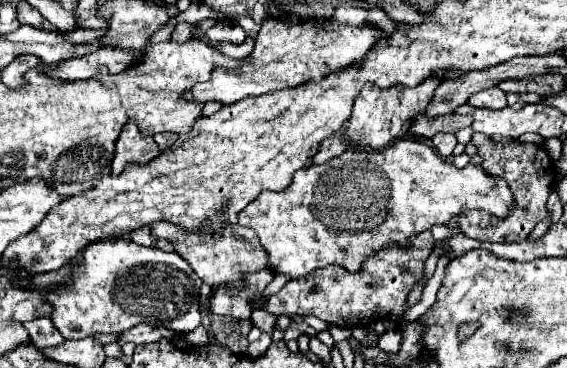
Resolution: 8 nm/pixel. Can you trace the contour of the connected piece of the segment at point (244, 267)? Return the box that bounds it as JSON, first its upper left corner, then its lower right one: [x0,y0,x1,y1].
[152,221,268,287]

